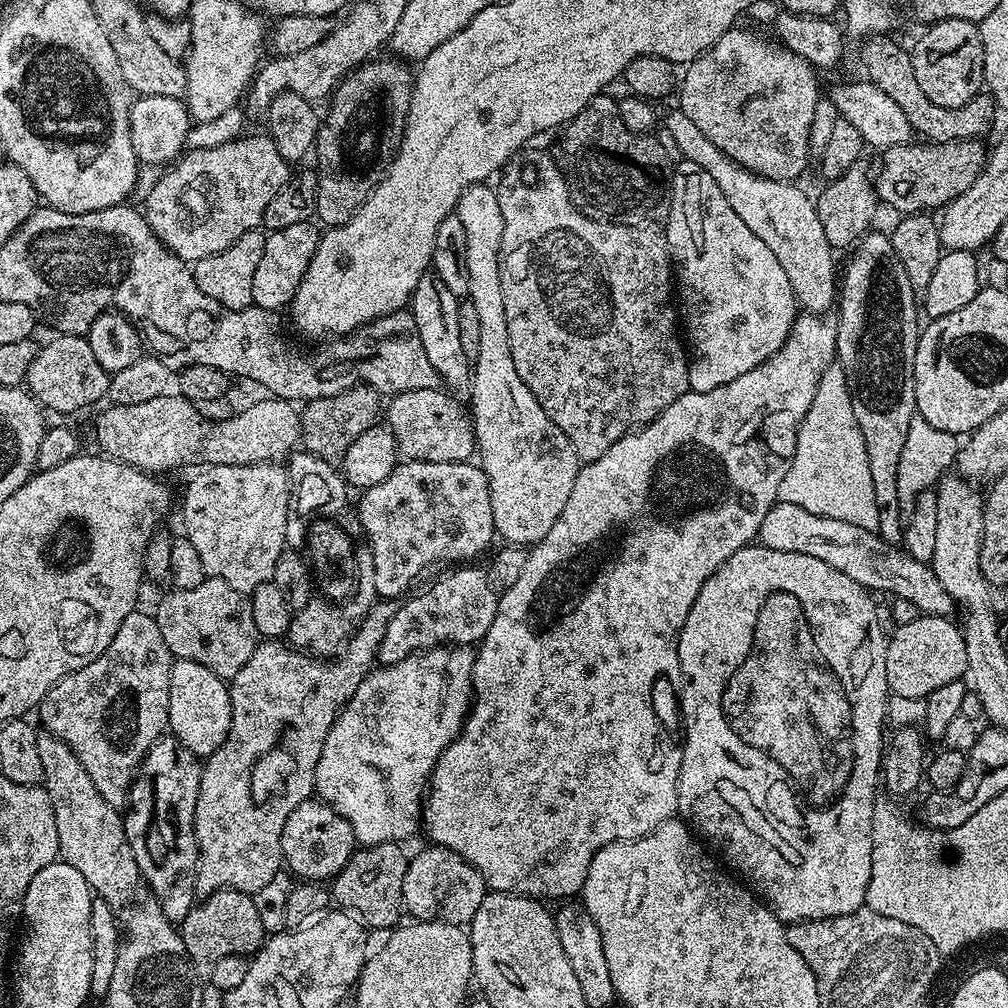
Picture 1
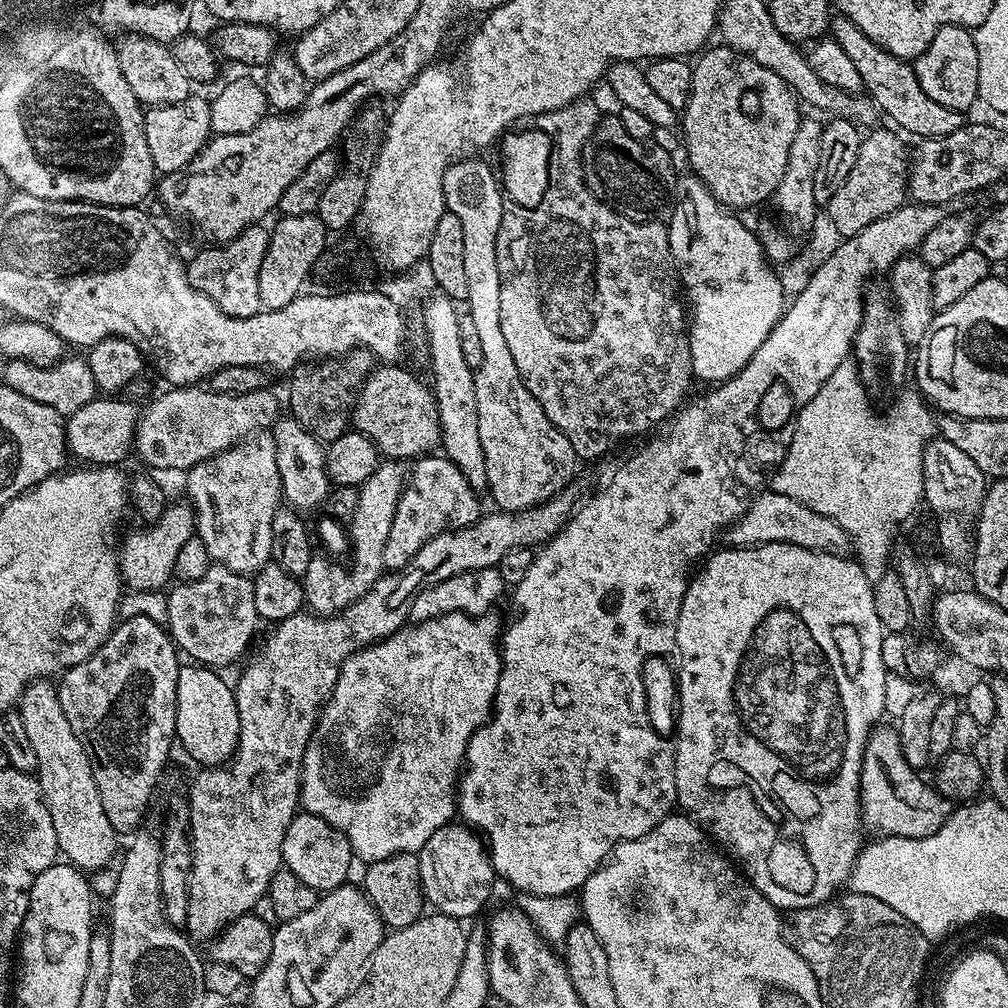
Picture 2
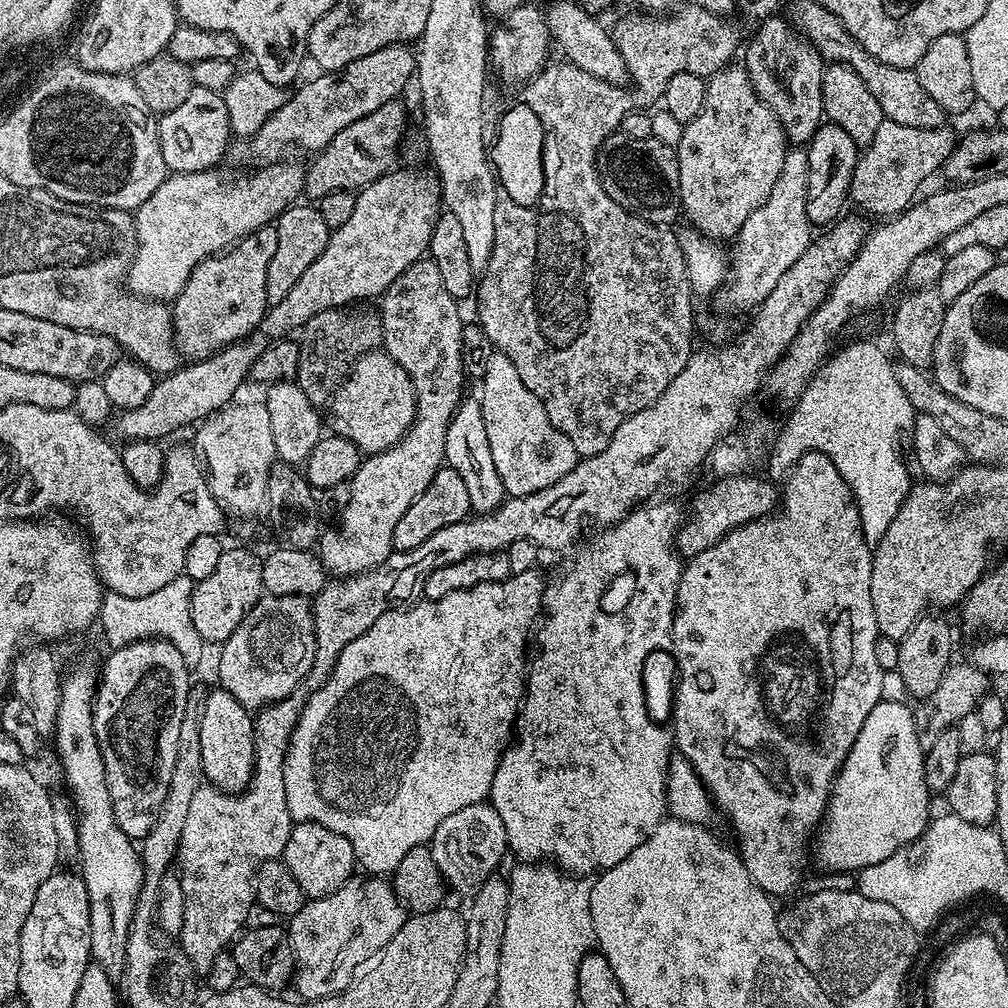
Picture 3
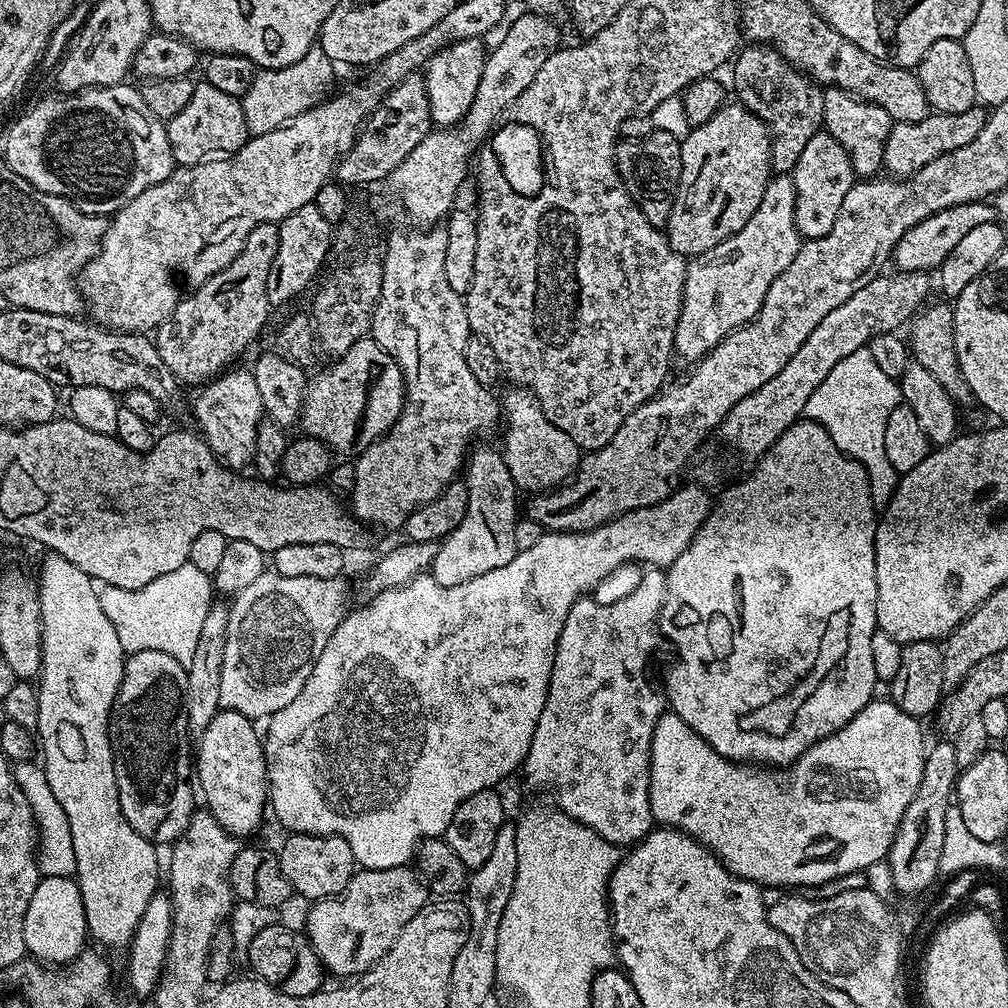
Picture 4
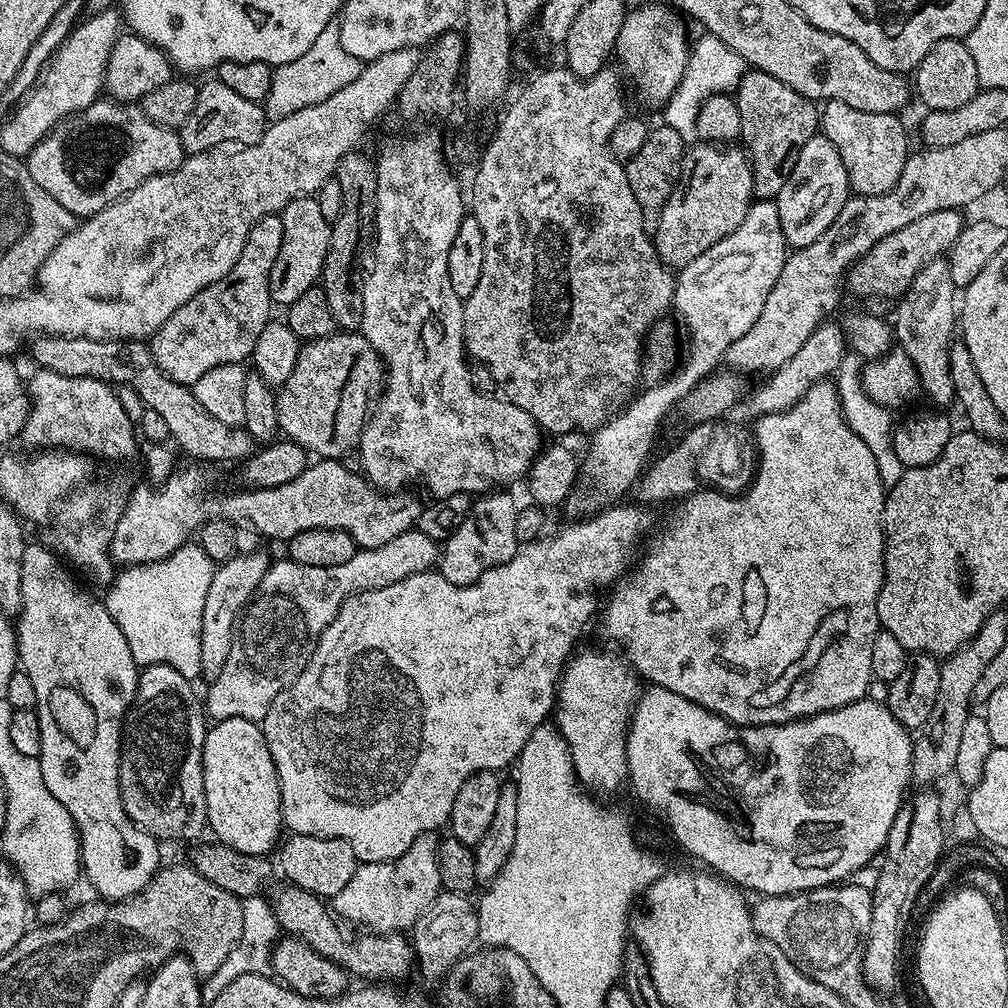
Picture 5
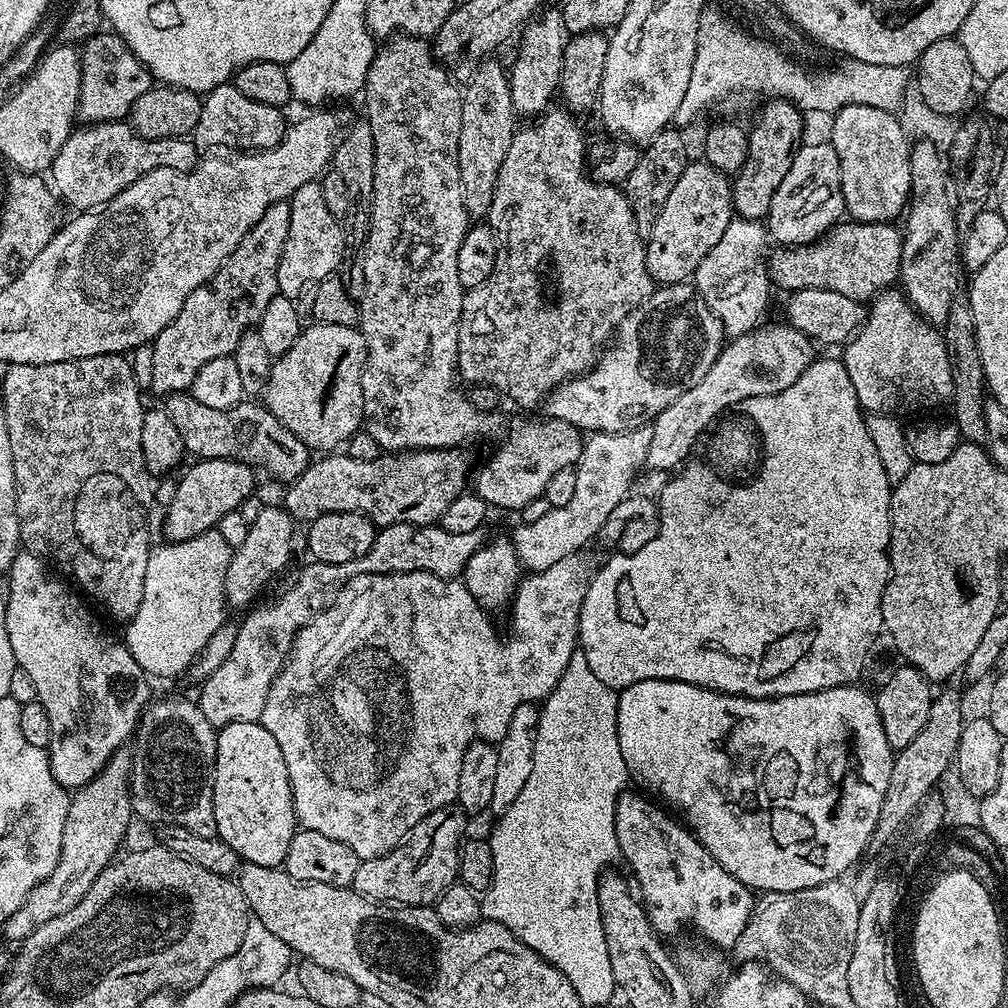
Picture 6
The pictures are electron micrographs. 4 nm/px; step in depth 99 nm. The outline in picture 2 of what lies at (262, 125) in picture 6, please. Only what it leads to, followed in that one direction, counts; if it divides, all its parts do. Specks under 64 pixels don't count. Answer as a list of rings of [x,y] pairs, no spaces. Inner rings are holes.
[[[199,94],[187,96],[177,104],[158,104],[144,113],[146,146],[150,146],[150,158],[154,158],[157,173],[184,172],[188,163],[204,149],[213,135],[210,122],[211,103]]]

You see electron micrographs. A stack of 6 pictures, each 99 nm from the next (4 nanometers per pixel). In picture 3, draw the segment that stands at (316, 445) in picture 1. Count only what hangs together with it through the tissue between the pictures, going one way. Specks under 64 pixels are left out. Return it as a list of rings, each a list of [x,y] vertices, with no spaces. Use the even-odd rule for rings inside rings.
[[[364,306],[331,308],[306,322],[298,336],[300,361],[295,384],[313,406],[324,406],[340,389],[356,360],[367,352],[375,352],[383,345],[384,331],[380,325],[379,311],[367,312]]]

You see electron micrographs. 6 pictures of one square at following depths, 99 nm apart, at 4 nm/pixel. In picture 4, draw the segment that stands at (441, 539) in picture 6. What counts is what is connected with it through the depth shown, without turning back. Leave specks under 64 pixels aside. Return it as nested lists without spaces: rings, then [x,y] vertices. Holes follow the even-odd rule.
[[[266,570],[246,590],[236,593],[228,610],[226,654],[222,654],[222,683],[218,686],[221,709],[242,714],[253,722],[264,722],[298,698],[298,690],[306,686],[314,662],[318,662],[322,650],[326,650],[326,642],[345,618],[348,588],[342,581],[340,578],[286,578],[274,570]]]

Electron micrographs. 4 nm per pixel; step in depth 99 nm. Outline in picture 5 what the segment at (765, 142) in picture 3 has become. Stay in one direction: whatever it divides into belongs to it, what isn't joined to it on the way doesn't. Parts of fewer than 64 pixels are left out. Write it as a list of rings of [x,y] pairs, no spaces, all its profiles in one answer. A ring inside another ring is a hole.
[[[696,142],[685,151],[684,161],[682,162],[682,170],[678,182],[674,186],[674,190],[670,194],[670,198],[666,202],[666,206],[660,212],[660,221],[654,233],[654,243],[656,252],[660,255],[660,260],[663,264],[668,265],[673,270],[685,268],[690,262],[694,262],[694,258],[698,258],[698,254],[702,254],[706,250],[710,250],[710,246],[714,246],[722,238],[726,238],[730,234],[734,234],[734,230],[738,230],[738,226],[742,226],[742,222],[746,218],[746,214],[751,209],[754,203],[752,194],[752,163],[748,160],[747,151],[743,147],[732,148],[736,146],[729,146],[724,142]]]

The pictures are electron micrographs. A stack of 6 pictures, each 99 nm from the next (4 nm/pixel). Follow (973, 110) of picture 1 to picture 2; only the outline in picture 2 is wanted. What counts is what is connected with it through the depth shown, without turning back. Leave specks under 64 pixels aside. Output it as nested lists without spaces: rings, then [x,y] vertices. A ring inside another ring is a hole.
[[[839,14],[833,15],[830,20],[830,36],[852,59],[858,74],[862,74],[863,91],[883,115],[885,112],[897,124],[895,127],[901,133],[909,132],[910,135],[916,136],[915,138],[935,138],[954,134],[954,130],[965,124],[965,113],[950,110],[946,106],[938,106],[938,102],[934,102],[934,98],[930,98],[926,90],[922,90],[916,77],[915,67],[909,61],[899,60],[894,54],[882,50],[882,46],[866,38],[866,34],[862,34],[862,30],[854,26],[850,18]]]

